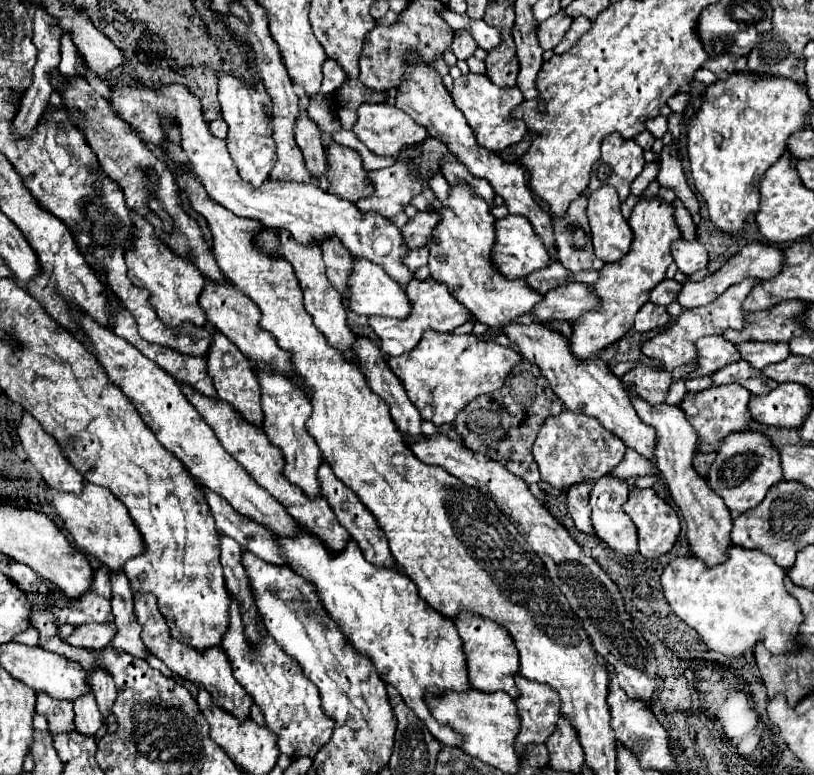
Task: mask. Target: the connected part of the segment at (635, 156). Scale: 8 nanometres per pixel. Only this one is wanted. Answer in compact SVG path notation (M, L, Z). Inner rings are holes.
M611 133L603 139L601 157L591 167L591 183L587 191L595 191L603 185L617 189L619 199L625 201L633 179L643 171L643 149L633 139L623 139L619 133Z

